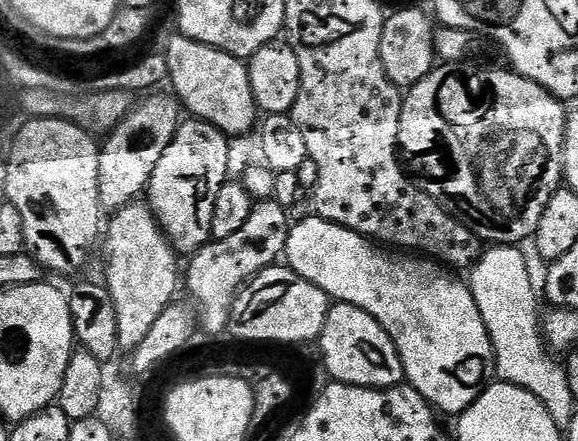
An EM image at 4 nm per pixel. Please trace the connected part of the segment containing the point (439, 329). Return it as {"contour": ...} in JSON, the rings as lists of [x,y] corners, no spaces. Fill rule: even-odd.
{"contour":[[[317,215],[309,216],[299,225],[298,222],[291,224],[284,254],[288,268],[296,275],[308,279],[308,283],[320,287],[335,302],[355,305],[368,311],[368,315],[372,315],[372,319],[376,319],[376,323],[380,323],[380,327],[384,327],[392,339],[410,388],[420,391],[420,395],[424,395],[427,403],[433,405],[439,414],[461,415],[469,405],[476,403],[478,396],[491,384],[496,370],[494,348],[469,284],[465,280],[457,281],[453,272],[433,260],[419,259],[414,255],[389,257],[381,253],[386,251],[375,242],[361,237],[356,231],[340,227]]]}

